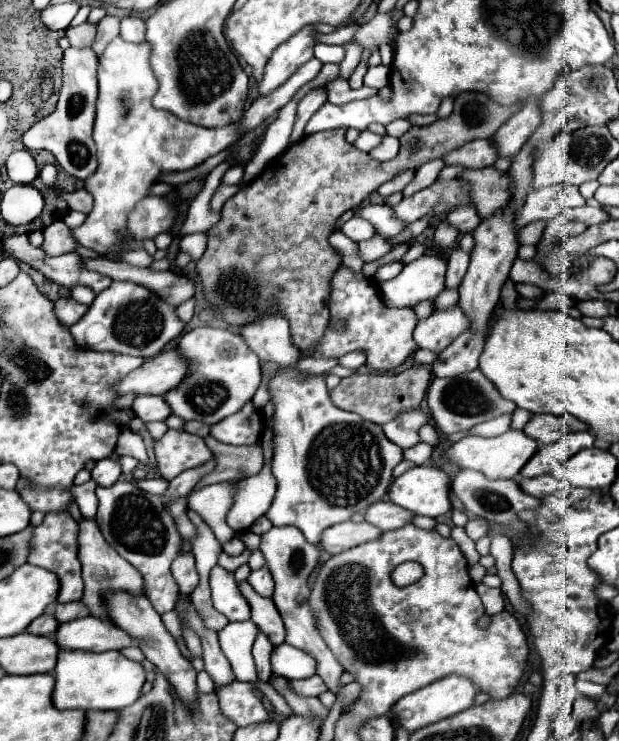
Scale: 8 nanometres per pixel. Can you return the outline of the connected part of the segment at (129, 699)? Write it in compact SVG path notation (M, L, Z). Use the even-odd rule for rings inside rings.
M117 650L107 652L59 652L55 666L55 692L53 704L59 710L123 710L131 706L145 684L145 668L139 662L125 658Z

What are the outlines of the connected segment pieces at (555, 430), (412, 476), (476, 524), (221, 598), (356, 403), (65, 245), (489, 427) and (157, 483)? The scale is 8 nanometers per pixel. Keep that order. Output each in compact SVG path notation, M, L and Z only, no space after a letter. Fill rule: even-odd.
M535 414L525 426L525 434L541 444L553 444L567 432L589 432L589 426L571 414Z
M415 466L391 484L389 498L419 516L437 518L451 510L449 492L449 476L441 468Z
M475 518L475 520L469 520L467 526L465 526L465 532L471 540L479 540L483 538L487 532L489 532L489 522L483 520L483 518Z
M215 566L211 570L211 600L213 600L213 608L217 612L221 612L227 620L249 620L249 604L247 600L243 600L237 582L233 578L233 572Z
M411 366L405 372L399 374L353 374L349 378L343 378L337 388L329 390L331 402L347 412L355 412L361 418L375 422L375 424L385 424L399 416L399 412L411 410L421 404L427 384L431 380L431 372L425 366Z
M55 222L51 226L45 228L45 242L43 242L43 250L49 256L59 256L59 254L67 254L73 252L77 246L77 242L73 240L69 228L65 226L65 222Z
M499 416L499 418L493 418L489 422L477 424L475 428L469 430L469 434L475 434L475 436L499 436L499 434L503 434L507 430L511 430L511 416Z
M143 478L143 480L137 480L135 482L141 490L145 490L145 492L149 492L149 494L163 494L165 492L165 488L167 488L167 484L165 484L165 480L163 478Z

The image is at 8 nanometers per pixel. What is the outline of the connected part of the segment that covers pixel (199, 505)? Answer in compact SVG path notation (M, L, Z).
M227 480L221 484L205 486L189 494L189 510L197 512L209 524L209 528L213 530L213 534L219 538L221 544L233 538L233 530L225 522L225 516L231 510L237 484L239 480Z

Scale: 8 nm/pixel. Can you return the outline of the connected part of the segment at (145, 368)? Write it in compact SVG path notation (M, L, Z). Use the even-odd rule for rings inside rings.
M163 350L161 354L147 358L143 366L123 376L115 386L115 394L163 394L175 388L187 372L187 362L175 350Z

